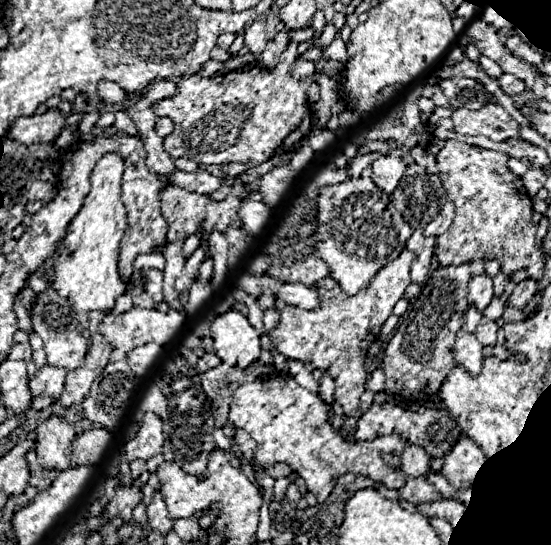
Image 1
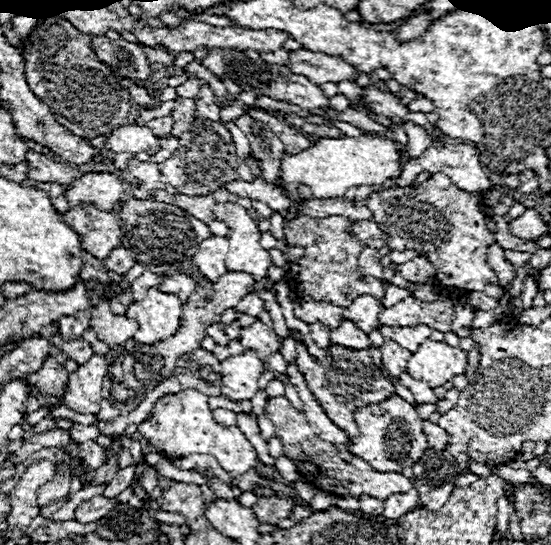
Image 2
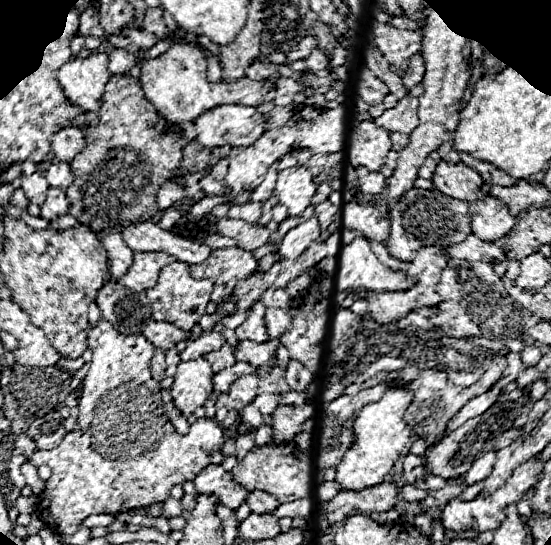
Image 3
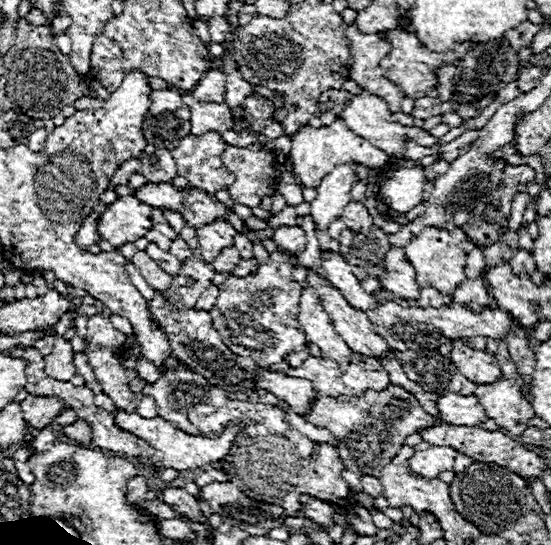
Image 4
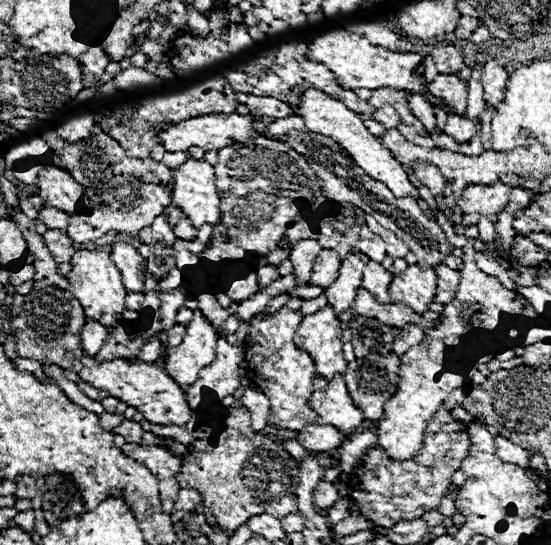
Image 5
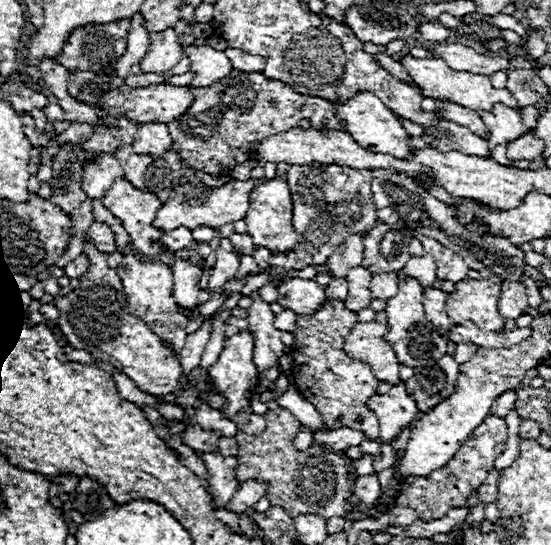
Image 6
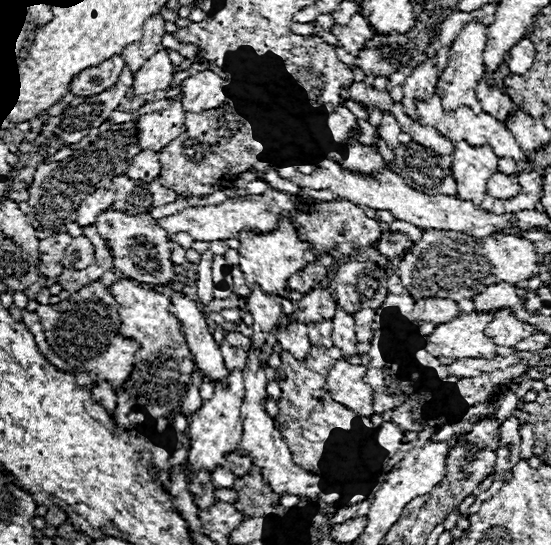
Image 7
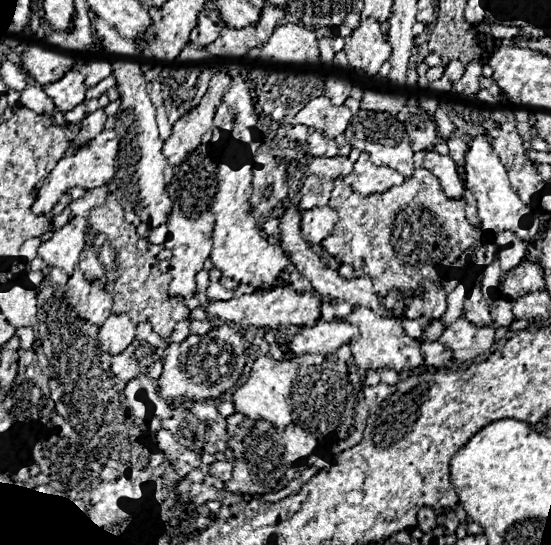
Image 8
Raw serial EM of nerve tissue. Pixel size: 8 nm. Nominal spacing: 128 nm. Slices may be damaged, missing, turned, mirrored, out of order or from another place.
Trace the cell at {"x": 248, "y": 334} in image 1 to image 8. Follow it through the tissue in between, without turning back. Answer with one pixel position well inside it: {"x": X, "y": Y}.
{"x": 383, "y": 343}

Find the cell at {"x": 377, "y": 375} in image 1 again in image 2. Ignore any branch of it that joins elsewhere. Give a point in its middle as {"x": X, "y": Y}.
{"x": 324, "y": 501}

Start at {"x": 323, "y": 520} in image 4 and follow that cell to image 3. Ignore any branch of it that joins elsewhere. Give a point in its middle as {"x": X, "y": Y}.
{"x": 473, "y": 408}

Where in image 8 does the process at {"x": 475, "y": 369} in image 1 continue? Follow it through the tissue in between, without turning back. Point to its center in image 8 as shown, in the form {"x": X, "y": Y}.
{"x": 537, "y": 305}

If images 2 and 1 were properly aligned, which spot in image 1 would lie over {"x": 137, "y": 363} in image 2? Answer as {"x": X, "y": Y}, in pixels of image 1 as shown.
{"x": 185, "y": 438}

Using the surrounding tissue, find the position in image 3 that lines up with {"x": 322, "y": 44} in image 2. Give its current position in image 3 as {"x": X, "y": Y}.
{"x": 480, "y": 498}

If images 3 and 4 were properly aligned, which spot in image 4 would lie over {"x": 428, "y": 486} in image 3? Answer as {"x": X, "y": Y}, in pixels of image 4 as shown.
{"x": 213, "y": 511}

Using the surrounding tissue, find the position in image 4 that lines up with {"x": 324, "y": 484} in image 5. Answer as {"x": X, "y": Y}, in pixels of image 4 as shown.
{"x": 223, "y": 42}

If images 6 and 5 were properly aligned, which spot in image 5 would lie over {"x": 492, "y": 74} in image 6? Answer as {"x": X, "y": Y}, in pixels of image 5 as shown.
{"x": 424, "y": 51}

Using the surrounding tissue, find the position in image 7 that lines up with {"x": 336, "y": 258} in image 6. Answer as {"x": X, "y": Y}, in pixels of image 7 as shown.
{"x": 320, "y": 288}

